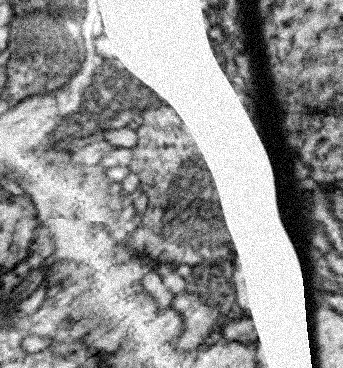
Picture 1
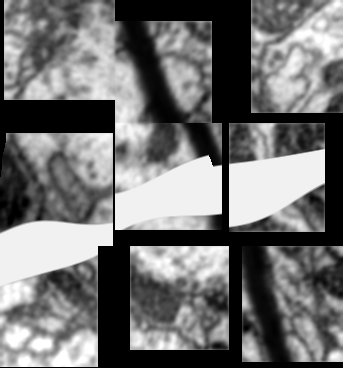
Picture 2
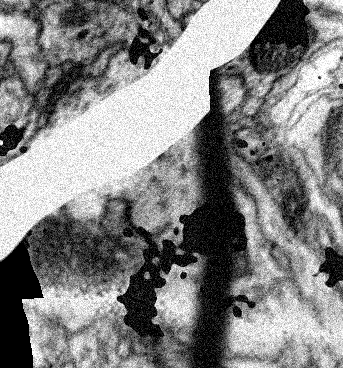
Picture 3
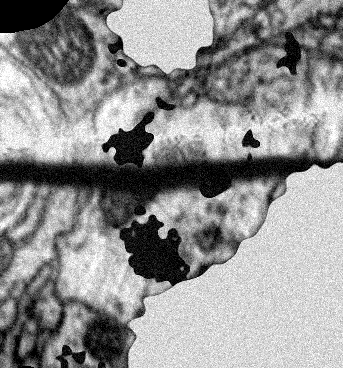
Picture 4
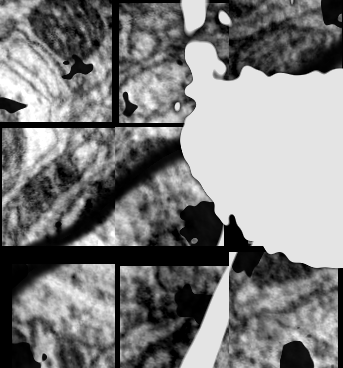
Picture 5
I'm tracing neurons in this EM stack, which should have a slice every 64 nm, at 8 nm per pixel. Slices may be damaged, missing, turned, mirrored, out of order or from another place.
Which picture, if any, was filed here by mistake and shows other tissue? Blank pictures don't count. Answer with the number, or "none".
1

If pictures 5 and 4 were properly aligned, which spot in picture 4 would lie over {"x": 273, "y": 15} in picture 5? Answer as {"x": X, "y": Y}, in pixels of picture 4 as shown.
{"x": 249, "y": 39}

